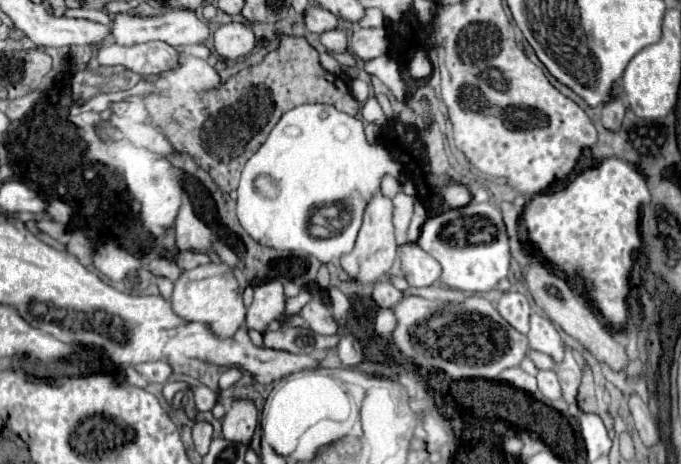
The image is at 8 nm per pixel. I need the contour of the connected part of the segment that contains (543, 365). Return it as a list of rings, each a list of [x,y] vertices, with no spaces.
[[[530,352],[530,358],[536,364],[536,368],[540,368],[540,370],[552,370],[554,368],[554,360],[542,352]]]

